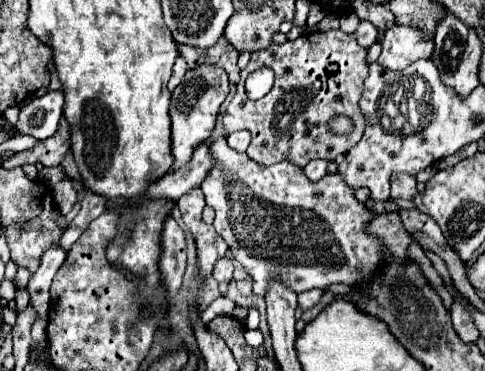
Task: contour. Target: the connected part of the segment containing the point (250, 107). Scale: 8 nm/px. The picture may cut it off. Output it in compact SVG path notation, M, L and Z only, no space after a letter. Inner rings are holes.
M342 30L306 32L296 40L274 44L270 50L252 52L248 66L240 72L238 92L226 108L224 130L228 134L250 130L252 142L246 154L264 166L290 160L304 168L314 158L334 160L338 154L346 154L360 142L366 128L366 120L358 104L364 92L364 80L370 72L366 56L368 48L358 46L356 34L346 34ZM260 66L272 68L276 80L264 98L250 100L246 96L244 82L248 74ZM332 114L350 114L356 124L354 134L348 134L346 138L326 134L326 118L332 118Z

